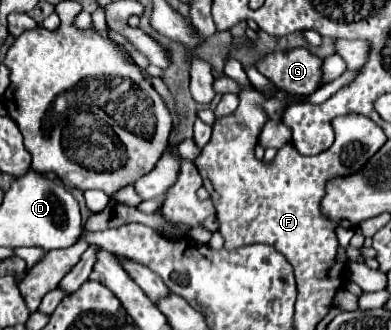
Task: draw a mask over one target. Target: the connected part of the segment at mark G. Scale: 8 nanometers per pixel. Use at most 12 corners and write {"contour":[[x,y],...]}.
{"contour":[[304,47],[272,51],[256,69],[290,103],[322,83],[322,59]]}

